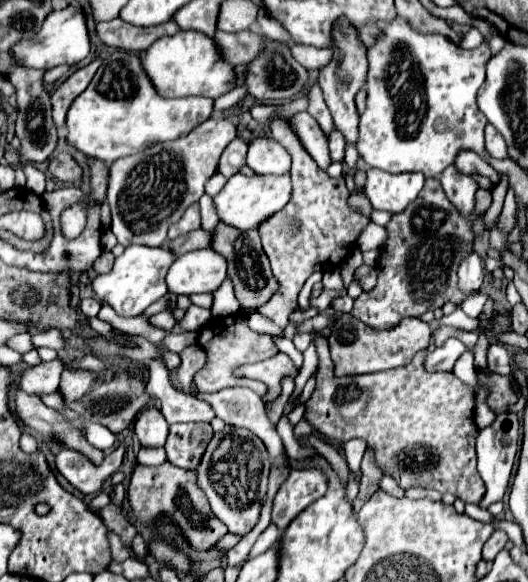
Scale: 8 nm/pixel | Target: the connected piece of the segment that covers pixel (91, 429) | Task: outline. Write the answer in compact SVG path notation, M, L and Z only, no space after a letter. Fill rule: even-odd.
M87 424L87 440L99 450L107 450L115 444L115 434L101 424Z

